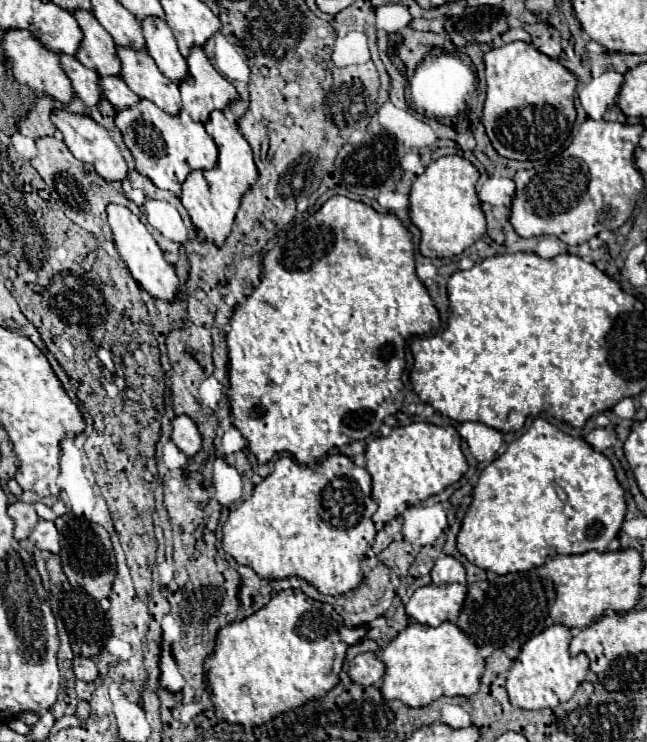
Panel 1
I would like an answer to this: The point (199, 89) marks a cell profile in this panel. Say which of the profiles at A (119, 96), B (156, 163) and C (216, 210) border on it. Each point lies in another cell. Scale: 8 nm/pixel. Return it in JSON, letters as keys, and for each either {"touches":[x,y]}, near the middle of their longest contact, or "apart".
{"A":"apart","B":{"touches":[191,116]},"C":{"touches":[211,112]}}

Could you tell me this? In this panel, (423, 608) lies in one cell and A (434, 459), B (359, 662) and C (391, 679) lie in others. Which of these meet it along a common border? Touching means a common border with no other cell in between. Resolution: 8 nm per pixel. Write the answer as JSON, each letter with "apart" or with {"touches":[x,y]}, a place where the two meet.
{"A":"apart","B":"apart","C":{"touches":[432,626]}}

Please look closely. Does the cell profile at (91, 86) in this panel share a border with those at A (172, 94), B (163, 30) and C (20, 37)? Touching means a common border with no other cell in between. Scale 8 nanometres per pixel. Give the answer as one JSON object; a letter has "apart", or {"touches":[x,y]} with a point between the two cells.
{"A":"apart","B":"apart","C":{"touches":[65,73]}}

